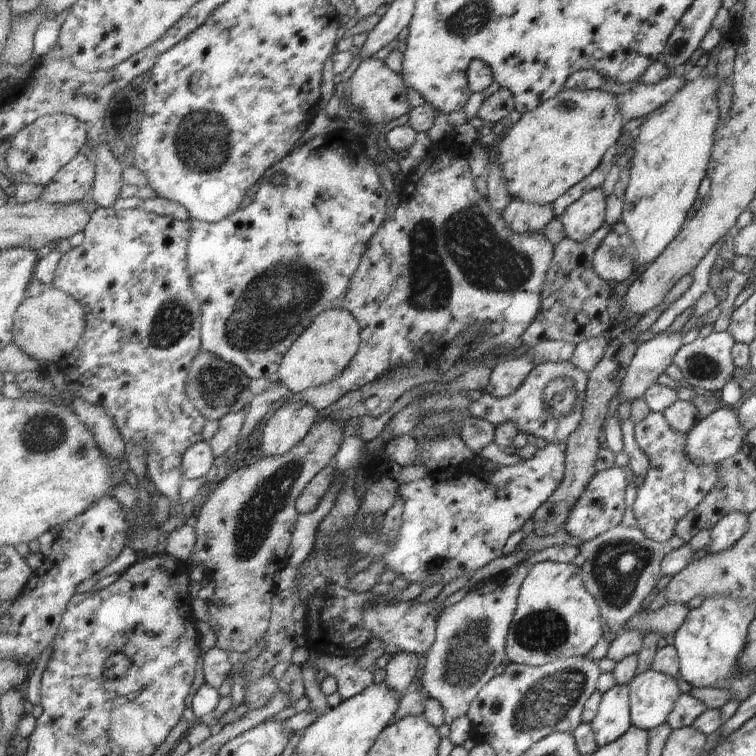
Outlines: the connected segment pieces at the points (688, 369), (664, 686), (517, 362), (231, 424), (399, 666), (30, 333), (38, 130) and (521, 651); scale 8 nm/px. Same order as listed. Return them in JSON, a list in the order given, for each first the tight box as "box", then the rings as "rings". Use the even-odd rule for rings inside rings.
[{"box":[671,330,734,396],"rings":[[[726,330],[710,332],[705,338],[694,339],[688,344],[681,345],[671,356],[671,364],[679,368],[684,385],[694,389],[695,392],[717,396],[723,385],[732,380],[734,364],[731,349],[733,344],[734,340]]]},{"box":[626,668,681,731],"rings":[[[651,668],[636,674],[626,687],[631,724],[646,731],[666,721],[681,694],[673,677]]]},{"box":[483,356,534,398],"rings":[[[520,356],[498,362],[488,378],[483,392],[501,398],[513,394],[522,386],[523,380],[533,370],[534,364],[527,356]]]},{"box":[208,408,247,458],"rings":[[[247,408],[238,413],[229,413],[221,418],[217,432],[208,440],[213,456],[221,458],[229,448],[240,442],[239,434],[245,426]]]},{"box":[385,652,419,694],"rings":[[[401,652],[392,656],[385,666],[387,686],[397,692],[405,694],[411,682],[419,672],[419,658],[411,652]]]},{"box":[14,285,87,363],"rings":[[[52,285],[40,295],[26,298],[19,306],[15,316],[14,343],[35,360],[56,363],[79,346],[85,330],[87,318],[83,306],[74,296]]]},{"box":[5,114,88,186],"rings":[[[70,114],[42,116],[33,124],[29,124],[27,128],[23,128],[11,140],[5,158],[6,165],[11,173],[11,182],[15,185],[22,182],[39,184],[39,186],[51,184],[51,180],[58,175],[58,172],[81,152],[81,148],[88,138],[86,124],[75,116]]]},{"box":[507,562,601,667],"rings":[[[538,562],[530,566],[518,588],[519,608],[515,607],[515,624],[507,636],[510,663],[533,667],[575,656],[583,656],[601,638],[601,614],[585,590],[582,570],[573,563]]]}]

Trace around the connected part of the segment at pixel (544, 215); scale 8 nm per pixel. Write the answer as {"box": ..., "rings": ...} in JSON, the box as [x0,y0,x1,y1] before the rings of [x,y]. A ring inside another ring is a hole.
{"box":[500,200,554,234],"rings":[[[510,200],[500,215],[507,228],[517,234],[541,233],[541,230],[554,217],[551,204],[527,204],[527,202],[519,202],[519,200]]]}

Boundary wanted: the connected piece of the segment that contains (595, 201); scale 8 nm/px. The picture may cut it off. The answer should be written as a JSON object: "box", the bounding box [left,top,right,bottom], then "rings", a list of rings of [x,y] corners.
{"box":[558,188,605,241],"rings":[[[601,188],[585,191],[558,216],[565,237],[575,241],[589,238],[604,222],[605,196]]]}

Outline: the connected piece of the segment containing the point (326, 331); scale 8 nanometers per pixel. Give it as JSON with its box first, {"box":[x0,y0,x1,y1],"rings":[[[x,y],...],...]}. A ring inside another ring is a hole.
{"box":[276,307,362,393],"rings":[[[339,307],[321,312],[303,332],[283,359],[276,378],[288,385],[291,392],[300,393],[313,387],[329,384],[354,360],[362,344],[362,327],[359,321],[347,310]]]}

